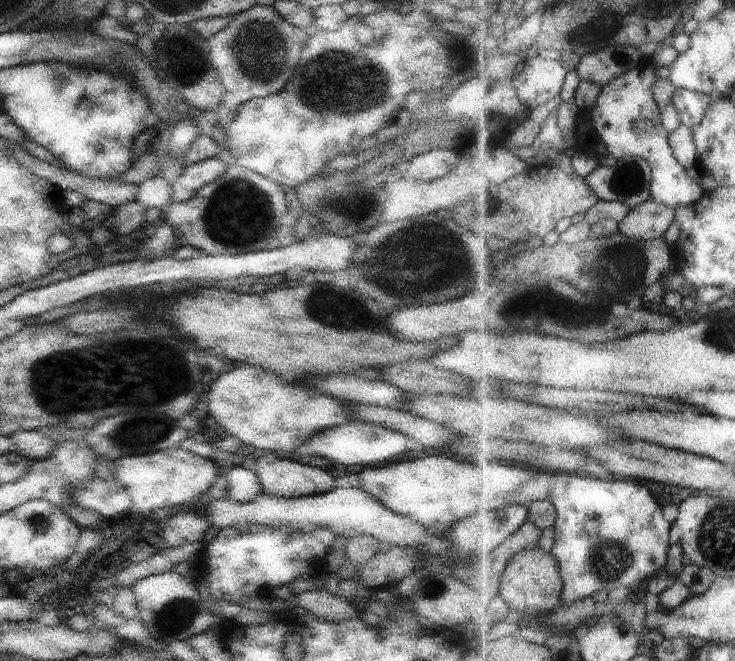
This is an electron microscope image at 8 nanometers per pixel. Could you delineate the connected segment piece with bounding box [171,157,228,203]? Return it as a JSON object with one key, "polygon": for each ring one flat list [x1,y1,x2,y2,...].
{"polygon":[[219,157,187,164,180,178,171,184,172,200,177,203,190,200,204,185,219,179,226,172,227,166]]}

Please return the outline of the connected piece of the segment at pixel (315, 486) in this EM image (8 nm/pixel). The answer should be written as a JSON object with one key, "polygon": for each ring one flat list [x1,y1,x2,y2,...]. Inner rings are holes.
{"polygon":[[260,457,256,474,263,492,279,497,314,496,336,488,330,472,289,459]]}

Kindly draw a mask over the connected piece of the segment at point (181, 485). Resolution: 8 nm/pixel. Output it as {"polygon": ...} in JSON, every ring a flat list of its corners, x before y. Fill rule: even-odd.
{"polygon":[[170,447,163,451,143,455,126,455,115,460,117,479,125,484,133,506,146,516,160,508,181,507,203,498,210,492,218,475,222,474,214,459,191,453,183,447]]}

